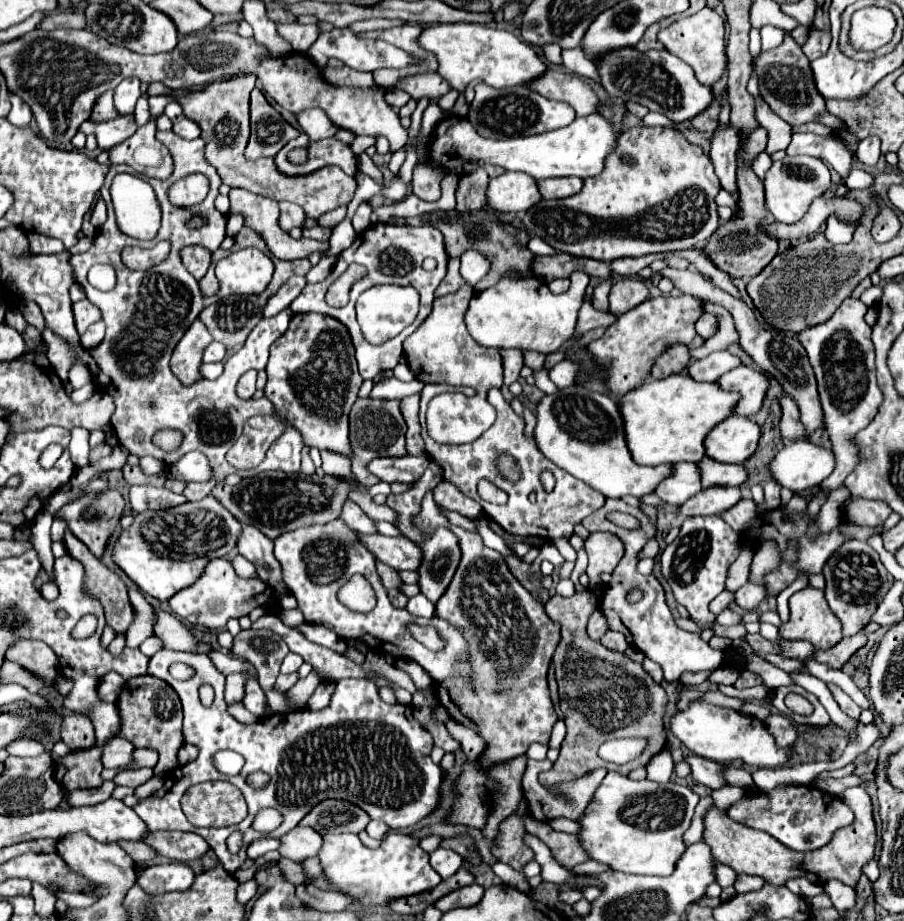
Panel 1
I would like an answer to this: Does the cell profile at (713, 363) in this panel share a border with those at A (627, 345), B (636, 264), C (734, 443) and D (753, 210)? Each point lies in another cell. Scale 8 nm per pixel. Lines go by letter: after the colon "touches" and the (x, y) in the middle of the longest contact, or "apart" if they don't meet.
A: apart
B: apart
C: apart
D: apart

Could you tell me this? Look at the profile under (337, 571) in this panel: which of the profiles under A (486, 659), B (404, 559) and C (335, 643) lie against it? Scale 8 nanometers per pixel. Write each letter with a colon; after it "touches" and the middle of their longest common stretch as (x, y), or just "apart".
A: touches (465, 650)
B: touches (364, 546)
C: touches (328, 627)

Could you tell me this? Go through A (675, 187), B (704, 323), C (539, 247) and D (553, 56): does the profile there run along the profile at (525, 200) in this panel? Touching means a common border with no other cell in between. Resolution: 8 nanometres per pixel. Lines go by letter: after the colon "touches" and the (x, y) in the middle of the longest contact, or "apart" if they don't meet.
A: touches (530, 206)
B: apart
C: apart
D: apart

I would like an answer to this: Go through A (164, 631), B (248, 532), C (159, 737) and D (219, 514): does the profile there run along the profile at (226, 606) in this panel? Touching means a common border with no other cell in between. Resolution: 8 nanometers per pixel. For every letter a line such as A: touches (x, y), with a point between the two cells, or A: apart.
A: touches (179, 619)
B: touches (265, 581)
C: apart
D: touches (197, 577)

